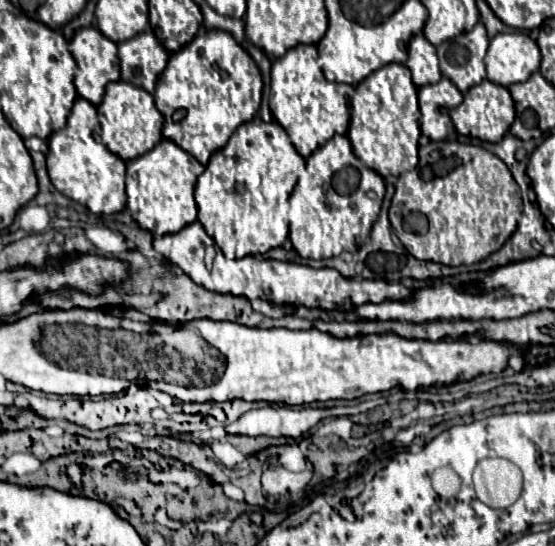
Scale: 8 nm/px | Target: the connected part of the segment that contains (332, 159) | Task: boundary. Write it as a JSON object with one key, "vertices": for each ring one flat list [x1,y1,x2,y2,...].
{"vertices":[[255,118,255,120,251,120,251,122,247,122,247,124,243,124,243,126,239,126,239,132,237,132,237,130,235,130,235,134,233,134,233,136,231,136,231,138,229,138,229,142,227,142,227,144,226,144,226,146,225,146,225,148,223,148,223,150,219,150,219,152,215,152,215,154,213,154,213,156,211,156,211,160,209,160,209,162,208,162,208,164,207,164,207,166,206,166,206,168,205,168,205,171,204,171,204,172,203,172,203,173,202,173,202,174,201,174,201,175,200,175,200,176,199,176,199,177,198,177,198,179,197,179,197,186,195,186,195,202,197,202,197,208,198,208,198,214,197,214,197,219,198,219,198,220,199,220,199,222,201,222,201,224,203,224,203,226,205,226,205,230,207,230,207,234,211,234,211,238,213,238,213,240,215,240,215,242,217,242,217,244,221,244,221,242,223,242,223,244,221,244,221,246,223,246,223,248,221,248,221,251,222,251,222,252,223,252,223,254,224,254,224,256,225,256,225,257,226,257,226,258,227,258,227,259,235,259,235,258,243,258,243,256,249,256,249,254,265,254,265,252,269,252,269,250,271,250,271,248,277,248,277,247,283,247,283,244,284,244,284,243,285,243,285,241,286,241,286,240,287,240,287,241,290,241,290,243,291,243,291,244,292,244,292,248,293,248,293,242,291,242,291,240,289,240,289,208,291,208,291,204,289,204,289,198,291,198,291,190,295,190,295,184,301,184,301,188,303,188,303,186,305,186,305,182,309,182,309,184,319,184,319,186,321,186,321,184,330,184,330,182,331,182,331,181,332,181,332,178,333,178,333,176,334,176,334,174,335,174,335,173,337,173,337,172,338,172,338,171,340,171,340,170,341,170,341,169,343,169,343,168,341,168,341,166,345,166,345,164,347,164,347,160,351,160,351,162,353,162,353,160,359,160,359,159,358,159,358,158,357,158,357,157,356,157,356,156,355,156,355,154,354,154,354,151,353,151,353,148,352,148,352,145,351,145,351,142,350,142,350,140,349,140,349,138,348,138,348,136,347,136,347,135,345,135,345,134,343,134,343,135,338,135,338,134,337,134,337,135,335,135,335,136,334,136,334,137,333,137,333,138,332,138,332,139,330,139,330,140,329,140,329,141,328,141,328,142,327,142,327,143,326,143,326,144,325,144,325,145,323,145,323,146,321,146,321,147,319,147,319,148,317,148,317,150,315,150,315,151,314,151,314,153,312,153,312,154,311,154,311,156,309,156,309,157,307,157,307,158,301,158,301,156,299,156,299,154,297,154,297,150,295,150,295,148,293,148,293,144,291,144,291,140,289,140,289,136,287,136,287,132,285,132,285,130,283,130,283,128,281,128,281,126,279,126,279,124,273,124,273,122,269,122,269,124,267,124,267,122,263,122,263,120,261,120,261,118]]}

